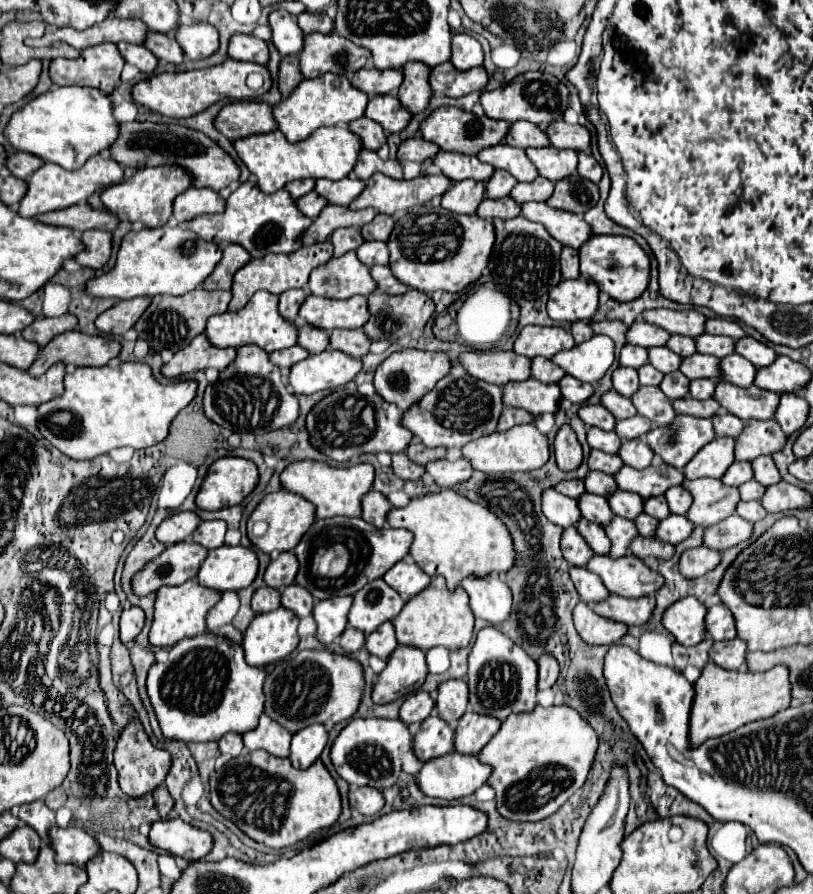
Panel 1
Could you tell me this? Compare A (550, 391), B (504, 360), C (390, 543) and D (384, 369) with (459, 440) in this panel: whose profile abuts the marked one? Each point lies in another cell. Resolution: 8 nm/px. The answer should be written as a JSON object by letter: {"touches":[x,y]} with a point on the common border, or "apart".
{"A":{"touches":[501,396]},"B":{"touches":[487,381]},"C":"apart","D":{"touches":[420,397]}}

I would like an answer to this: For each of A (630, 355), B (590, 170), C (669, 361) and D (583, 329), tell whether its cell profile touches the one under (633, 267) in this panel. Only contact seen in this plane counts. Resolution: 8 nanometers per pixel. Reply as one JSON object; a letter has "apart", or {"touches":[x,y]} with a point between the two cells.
{"A":"apart","B":"apart","C":"apart","D":"apart"}

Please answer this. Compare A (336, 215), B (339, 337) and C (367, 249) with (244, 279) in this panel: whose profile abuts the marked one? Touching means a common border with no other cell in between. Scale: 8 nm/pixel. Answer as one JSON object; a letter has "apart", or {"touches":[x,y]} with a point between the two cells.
{"A":{"touches":[315,243]},"B":"apart","C":"apart"}

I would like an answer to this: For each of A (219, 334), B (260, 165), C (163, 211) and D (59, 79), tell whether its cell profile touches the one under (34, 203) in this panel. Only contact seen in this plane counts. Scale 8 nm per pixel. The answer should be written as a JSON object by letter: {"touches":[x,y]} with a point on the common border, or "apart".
{"A":"apart","B":"apart","C":{"touches":[112,185]},"D":"apart"}

